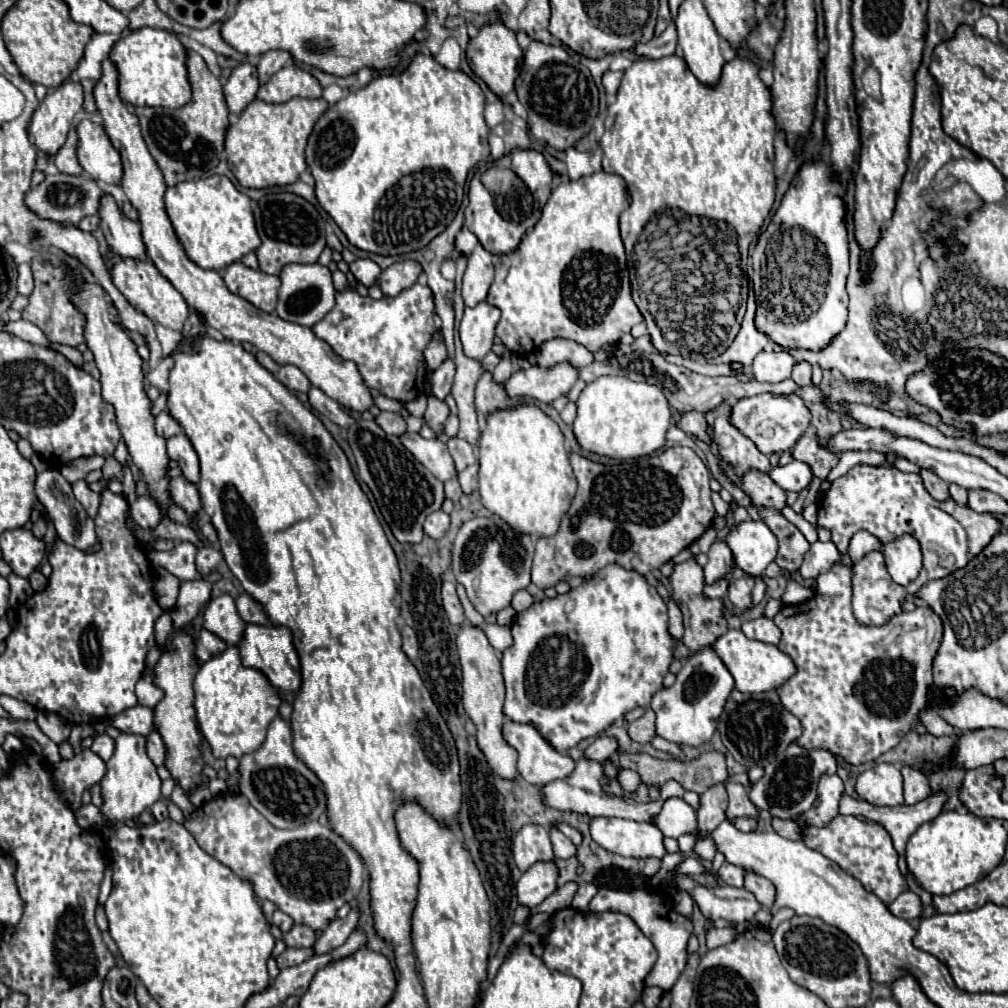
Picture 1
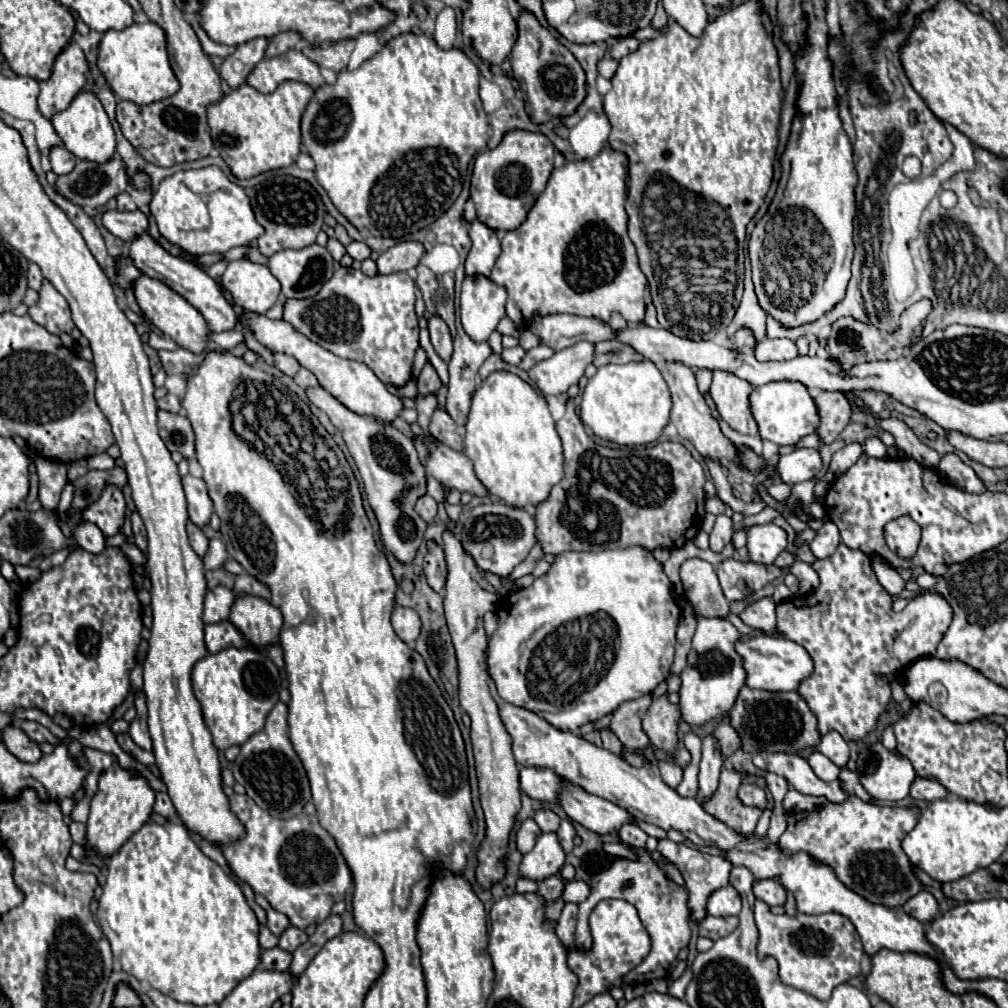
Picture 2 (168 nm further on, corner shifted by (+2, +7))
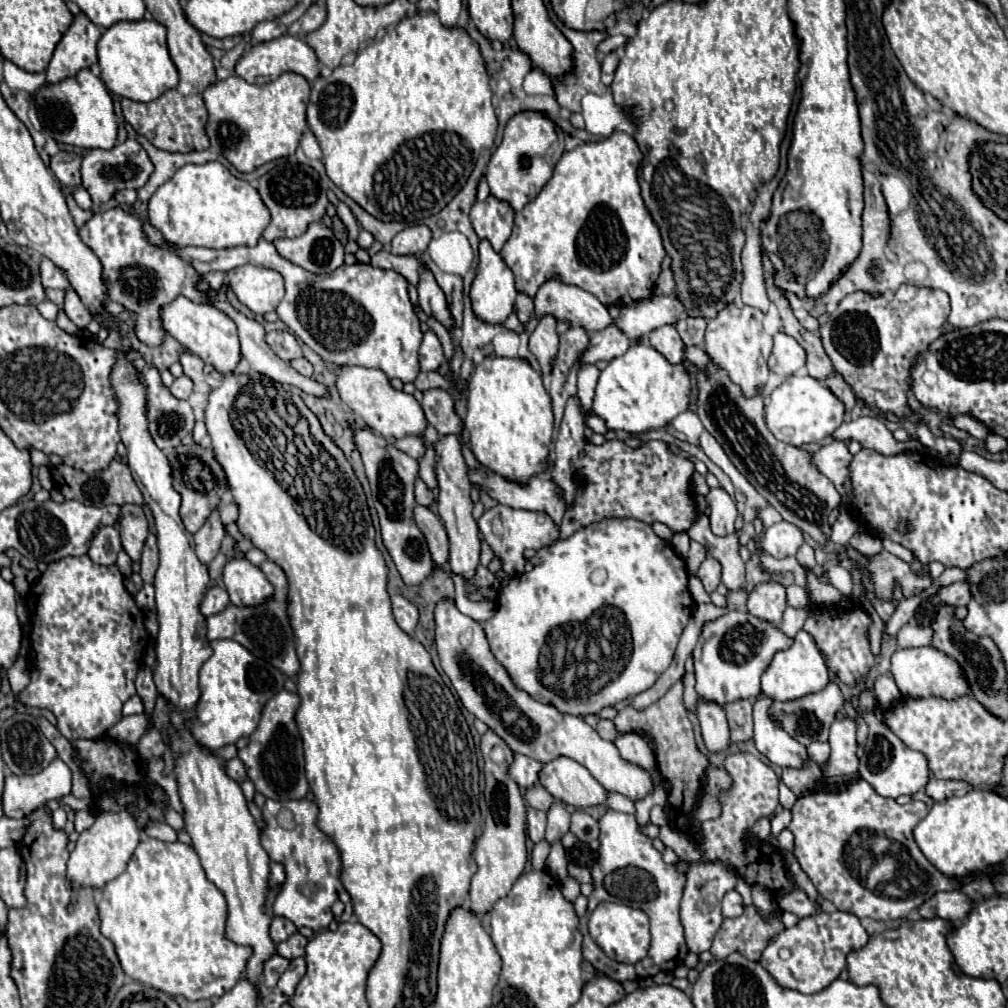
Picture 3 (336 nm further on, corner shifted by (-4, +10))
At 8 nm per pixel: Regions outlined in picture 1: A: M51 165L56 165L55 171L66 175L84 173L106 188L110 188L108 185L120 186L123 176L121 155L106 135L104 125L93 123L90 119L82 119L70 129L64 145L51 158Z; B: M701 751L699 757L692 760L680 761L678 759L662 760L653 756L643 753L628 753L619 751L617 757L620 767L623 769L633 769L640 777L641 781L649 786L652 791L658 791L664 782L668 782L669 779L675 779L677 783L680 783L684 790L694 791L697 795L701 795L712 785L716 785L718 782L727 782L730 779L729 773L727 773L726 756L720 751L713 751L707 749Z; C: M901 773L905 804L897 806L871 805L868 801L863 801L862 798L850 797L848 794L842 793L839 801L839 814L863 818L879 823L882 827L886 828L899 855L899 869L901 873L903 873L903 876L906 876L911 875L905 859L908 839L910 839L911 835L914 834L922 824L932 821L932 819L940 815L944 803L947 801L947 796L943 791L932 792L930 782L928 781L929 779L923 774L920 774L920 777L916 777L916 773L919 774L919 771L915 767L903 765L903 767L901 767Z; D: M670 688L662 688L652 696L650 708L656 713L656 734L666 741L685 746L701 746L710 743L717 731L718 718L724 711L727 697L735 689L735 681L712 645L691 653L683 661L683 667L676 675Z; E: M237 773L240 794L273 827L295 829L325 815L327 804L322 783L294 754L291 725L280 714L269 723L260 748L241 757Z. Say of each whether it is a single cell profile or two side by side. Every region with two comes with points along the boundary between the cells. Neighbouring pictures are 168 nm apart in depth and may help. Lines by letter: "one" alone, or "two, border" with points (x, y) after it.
A: two, border (75, 128), (74, 130), (77, 135), (75, 154), (77, 162), (84, 172)
B: one
C: two, border (933, 792), (914, 804), (905, 804)
D: one
E: one

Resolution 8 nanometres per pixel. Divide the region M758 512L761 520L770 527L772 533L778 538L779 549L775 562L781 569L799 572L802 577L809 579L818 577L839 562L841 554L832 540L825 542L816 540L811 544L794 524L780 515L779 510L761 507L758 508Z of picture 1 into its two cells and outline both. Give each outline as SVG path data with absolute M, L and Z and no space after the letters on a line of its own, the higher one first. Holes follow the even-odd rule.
M761 507L758 508L758 512L761 520L778 538L779 549L775 562L783 570L797 572L806 552L810 550L811 543L794 524L780 515L779 510Z
M816 540L811 544L810 550L806 552L797 572L805 579L816 578L831 569L840 558L841 554L832 540L825 542Z

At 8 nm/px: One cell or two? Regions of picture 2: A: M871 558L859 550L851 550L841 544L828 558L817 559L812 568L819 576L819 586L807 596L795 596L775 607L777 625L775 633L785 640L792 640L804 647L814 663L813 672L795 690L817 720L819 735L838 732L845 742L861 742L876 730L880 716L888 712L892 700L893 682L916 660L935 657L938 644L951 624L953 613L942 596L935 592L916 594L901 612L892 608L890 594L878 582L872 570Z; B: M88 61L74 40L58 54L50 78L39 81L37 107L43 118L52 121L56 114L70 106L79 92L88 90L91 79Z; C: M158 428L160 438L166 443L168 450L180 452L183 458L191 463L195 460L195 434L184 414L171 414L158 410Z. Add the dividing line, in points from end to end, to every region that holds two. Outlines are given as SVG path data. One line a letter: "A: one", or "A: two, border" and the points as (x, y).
A: one
B: one
C: one

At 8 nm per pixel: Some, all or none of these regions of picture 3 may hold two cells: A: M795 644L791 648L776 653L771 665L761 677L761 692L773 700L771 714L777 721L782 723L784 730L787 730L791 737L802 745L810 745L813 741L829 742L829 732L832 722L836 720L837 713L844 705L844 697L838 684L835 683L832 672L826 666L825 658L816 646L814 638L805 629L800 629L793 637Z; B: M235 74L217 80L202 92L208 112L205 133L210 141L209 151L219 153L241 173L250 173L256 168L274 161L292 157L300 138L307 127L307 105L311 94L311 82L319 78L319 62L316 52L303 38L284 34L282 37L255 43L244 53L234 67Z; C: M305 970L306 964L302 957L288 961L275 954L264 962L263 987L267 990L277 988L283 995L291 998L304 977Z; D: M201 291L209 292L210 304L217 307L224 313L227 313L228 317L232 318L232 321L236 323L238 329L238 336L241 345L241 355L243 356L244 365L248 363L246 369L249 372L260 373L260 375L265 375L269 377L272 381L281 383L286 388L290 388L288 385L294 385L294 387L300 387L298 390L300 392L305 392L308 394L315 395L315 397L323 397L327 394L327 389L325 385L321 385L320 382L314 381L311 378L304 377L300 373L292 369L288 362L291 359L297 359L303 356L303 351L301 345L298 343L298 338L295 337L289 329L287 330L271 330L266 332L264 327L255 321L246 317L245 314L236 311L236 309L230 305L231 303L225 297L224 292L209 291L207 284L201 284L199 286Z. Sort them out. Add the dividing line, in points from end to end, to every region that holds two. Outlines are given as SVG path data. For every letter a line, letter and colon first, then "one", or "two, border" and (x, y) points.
A: two, border (833, 678), (821, 691), (812, 692), (809, 695), (794, 700), (773, 701)
B: two, border (235, 74), (248, 82), (263, 84), (289, 70), (301, 74), (310, 82)
C: two, border (290, 961), (277, 980), (277, 987)
D: two, border (267, 332), (265, 335), (267, 345), (287, 362)

